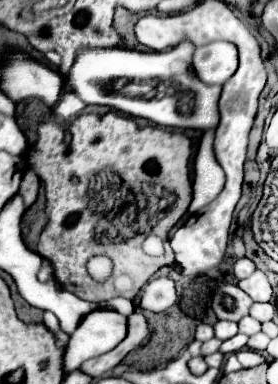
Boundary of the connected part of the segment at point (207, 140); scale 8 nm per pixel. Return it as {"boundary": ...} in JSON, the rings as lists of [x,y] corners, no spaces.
{"boundary":[[[205,132],[195,154],[193,202],[189,206],[191,214],[195,214],[199,208],[215,200],[215,196],[223,190],[223,184],[225,184],[225,172],[213,154],[213,138],[215,138],[215,132]]]}

